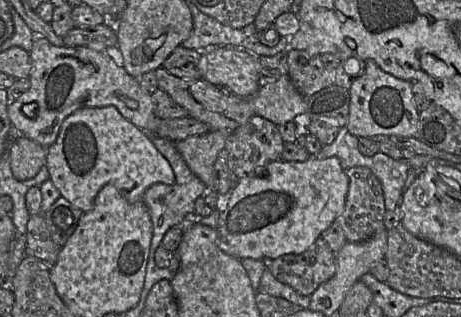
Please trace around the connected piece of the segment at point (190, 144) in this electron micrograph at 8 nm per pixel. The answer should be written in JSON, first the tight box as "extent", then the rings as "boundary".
{"extent":[175,130,231,190],"boundary":[[[226,130],[209,131],[175,142],[189,169],[205,184],[207,190],[214,190],[214,164],[231,133]]]}

